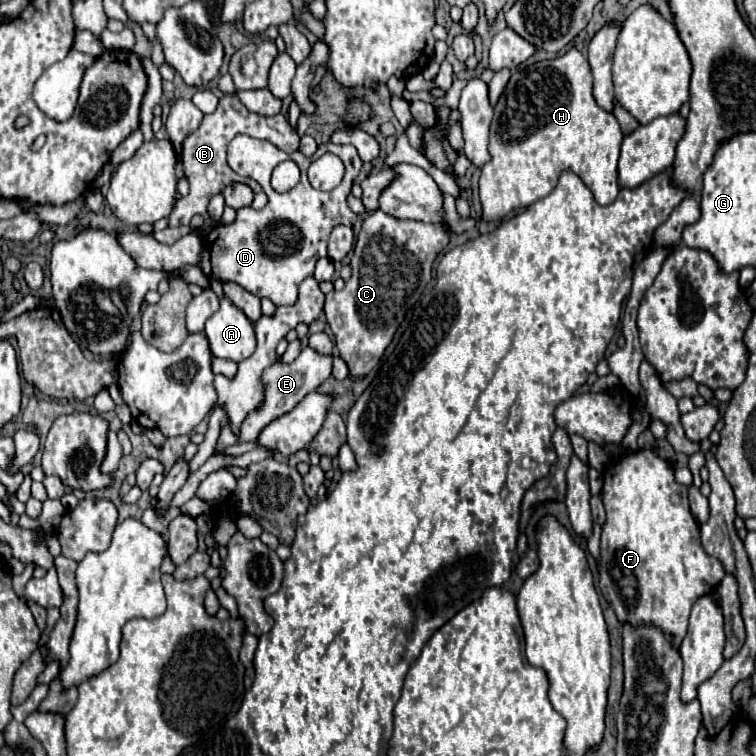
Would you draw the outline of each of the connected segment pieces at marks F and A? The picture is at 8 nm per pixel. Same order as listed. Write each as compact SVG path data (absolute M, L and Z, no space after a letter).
M641 448L637 452L625 452L603 472L603 504L607 520L601 532L599 586L605 600L621 622L653 622L663 628L671 644L679 648L687 634L689 614L695 600L705 592L713 592L725 576L723 564L719 564L715 556L703 552L699 524L689 510L687 486L675 482L675 470L669 460L657 456L653 448Z
M227 298L221 300L221 308L207 320L205 334L215 358L239 364L255 352L255 330L251 320Z

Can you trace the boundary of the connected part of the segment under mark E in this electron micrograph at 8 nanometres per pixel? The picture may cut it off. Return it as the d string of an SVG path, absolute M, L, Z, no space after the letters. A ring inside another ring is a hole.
M303 348L301 354L295 358L295 362L291 364L281 364L281 362L275 362L273 366L269 366L265 372L263 372L263 384L265 384L265 404L251 412L245 422L241 424L241 434L239 434L239 440L237 442L255 442L259 432L269 424L273 422L275 418L291 412L307 394L315 392L329 376L331 376L331 370L333 370L333 356L327 356L327 354L319 354L315 352L313 348Z

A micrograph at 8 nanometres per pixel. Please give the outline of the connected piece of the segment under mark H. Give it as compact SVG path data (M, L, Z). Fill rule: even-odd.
M571 48L567 54L555 60L543 60L517 70L499 102L495 104L495 114L491 122L489 154L491 162L481 168L479 178L479 198L483 204L483 218L499 220L517 208L525 208L535 200L547 196L563 170L575 172L583 184L593 192L597 204L611 204L619 194L617 180L617 160L623 142L623 130L617 118L603 110L593 98L593 76L587 58Z

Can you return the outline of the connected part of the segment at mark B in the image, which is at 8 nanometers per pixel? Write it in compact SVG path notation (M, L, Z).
M225 94L221 100L219 100L219 106L213 114L205 114L203 116L203 122L201 126L185 138L183 142L183 168L185 168L185 178L189 180L189 196L185 200L179 200L175 210L171 212L169 216L169 226L181 226L181 224L189 224L189 220L195 216L195 214L201 214L205 216L207 214L207 204L209 200L219 194L227 184L233 184L233 182L241 182L241 184L247 184L255 194L261 192L261 186L251 180L251 178L243 178L239 176L237 172L233 172L227 164L227 146L229 142L239 134L247 134L247 136L253 136L253 138L259 138L259 140L267 140L271 144L275 144L279 150L291 154L299 148L299 136L297 132L289 126L289 122L285 120L283 114L275 114L275 116L261 116L261 114L255 114L251 110L247 110L241 100L235 96L235 94Z

